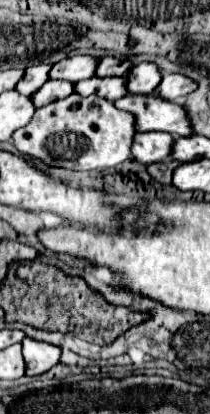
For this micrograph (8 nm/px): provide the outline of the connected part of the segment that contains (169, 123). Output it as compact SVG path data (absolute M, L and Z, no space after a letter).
M127 94L115 100L115 106L135 116L137 132L169 132L177 136L191 134L191 122L187 118L185 108L179 104L171 104L167 100L161 100L153 94L149 96Z

